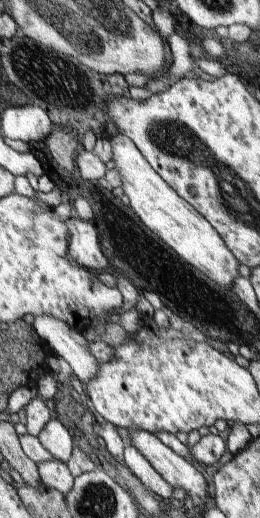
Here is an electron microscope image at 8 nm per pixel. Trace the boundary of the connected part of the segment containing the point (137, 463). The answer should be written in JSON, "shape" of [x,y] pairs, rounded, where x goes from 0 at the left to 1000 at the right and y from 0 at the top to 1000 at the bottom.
{"shape":[[[485,857],[477,871],[485,898],[569,948],[612,954],[623,963],[662,959],[669,942],[585,902],[527,865]]]}

